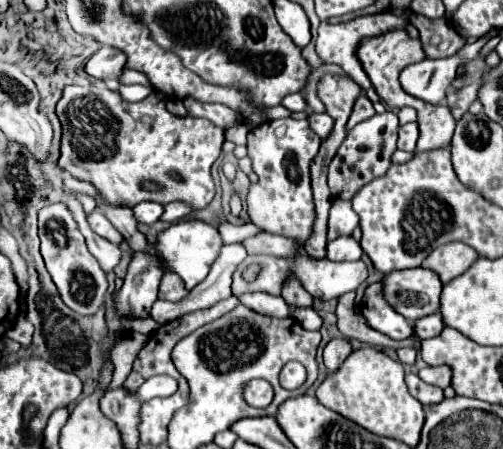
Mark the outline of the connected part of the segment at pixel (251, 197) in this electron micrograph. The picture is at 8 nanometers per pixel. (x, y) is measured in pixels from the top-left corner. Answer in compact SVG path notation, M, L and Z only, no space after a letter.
M292 117L262 123L248 133L248 143L246 143L248 157L252 159L252 169L258 175L258 183L250 185L246 203L248 203L248 215L258 229L274 233L274 235L288 235L292 239L302 239L302 241L308 239L308 235L312 231L312 223L314 223L314 203L312 203L308 167L310 167L310 161L314 159L314 155L318 153L320 143L322 143L320 137L310 129L306 119L296 121Z

